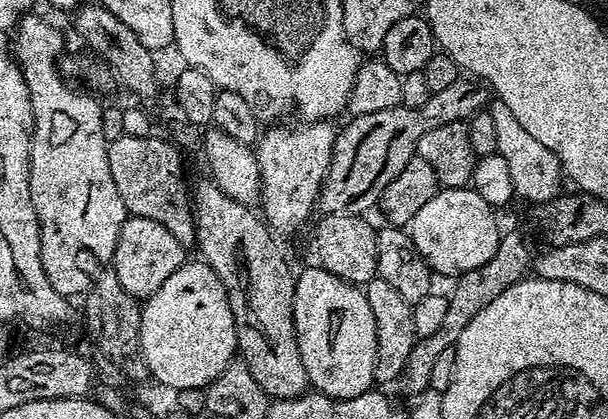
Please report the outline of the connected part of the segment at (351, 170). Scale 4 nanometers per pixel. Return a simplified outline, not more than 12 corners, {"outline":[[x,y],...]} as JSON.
{"outline":[[458,78],[418,108],[352,117],[321,183],[326,213],[368,213],[427,130],[484,111]]}

